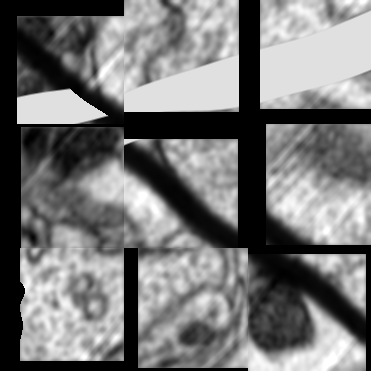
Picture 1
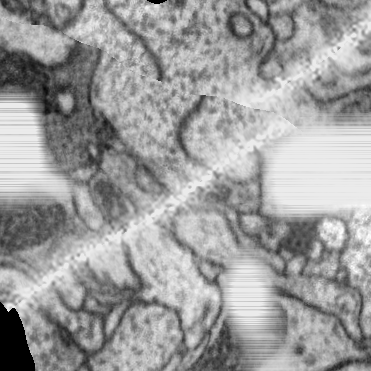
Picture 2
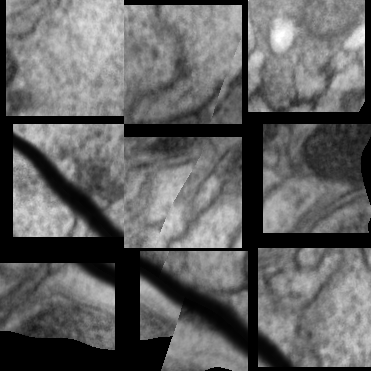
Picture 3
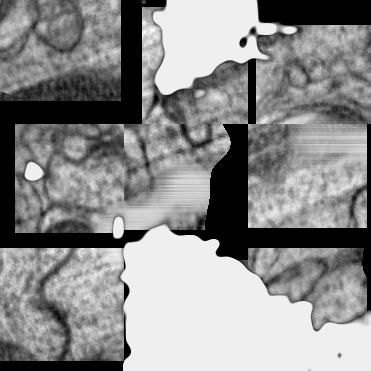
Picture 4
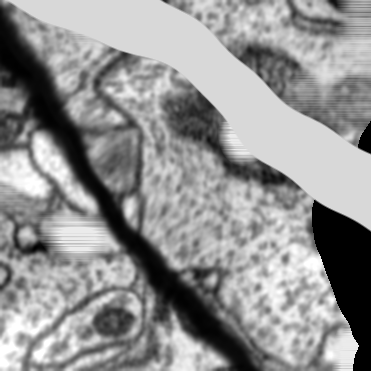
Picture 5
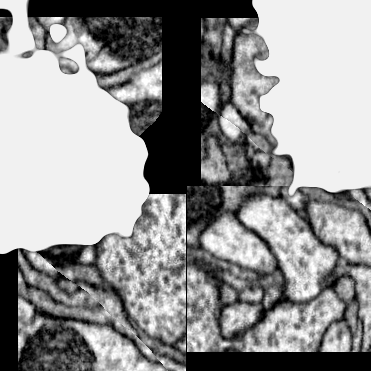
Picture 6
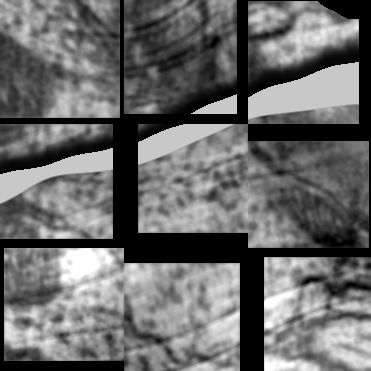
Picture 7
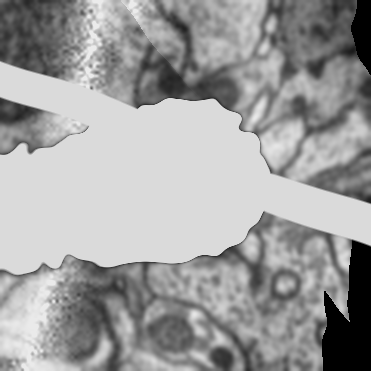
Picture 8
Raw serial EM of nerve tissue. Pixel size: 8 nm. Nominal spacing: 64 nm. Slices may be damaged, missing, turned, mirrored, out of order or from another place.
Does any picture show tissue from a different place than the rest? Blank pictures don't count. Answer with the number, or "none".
7

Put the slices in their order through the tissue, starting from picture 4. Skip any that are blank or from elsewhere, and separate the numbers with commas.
4, 8, 5, 1, 6, 3, 2

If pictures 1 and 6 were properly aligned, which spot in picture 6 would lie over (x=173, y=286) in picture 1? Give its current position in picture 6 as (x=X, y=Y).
(x=302, y=335)

